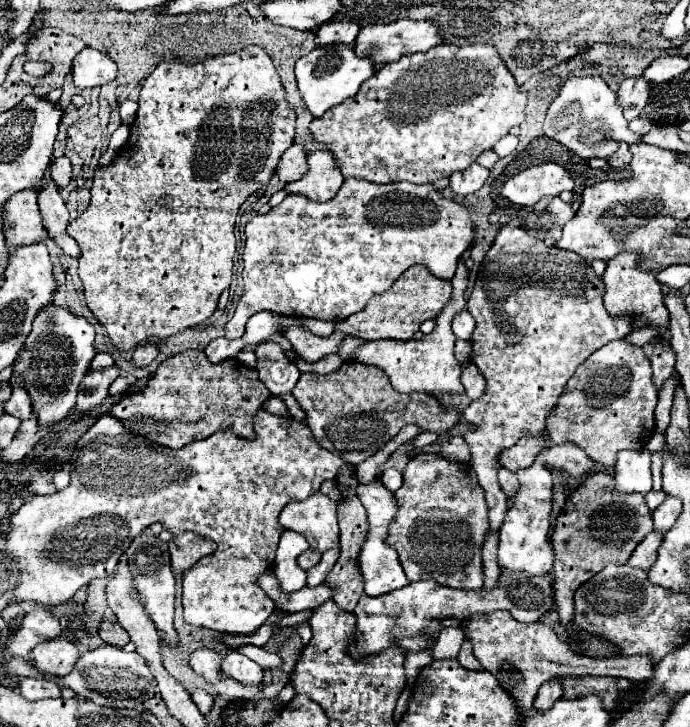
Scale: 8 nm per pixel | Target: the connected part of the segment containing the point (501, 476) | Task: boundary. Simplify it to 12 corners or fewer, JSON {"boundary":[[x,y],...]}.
{"boundary":[[504,468],[498,472],[498,480],[508,500],[518,488],[516,474]]}

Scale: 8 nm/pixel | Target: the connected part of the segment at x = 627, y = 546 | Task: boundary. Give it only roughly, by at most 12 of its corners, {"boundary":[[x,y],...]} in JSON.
{"boundary":[[590,474],[552,530],[556,612],[572,652],[574,592],[654,530],[642,494]]}

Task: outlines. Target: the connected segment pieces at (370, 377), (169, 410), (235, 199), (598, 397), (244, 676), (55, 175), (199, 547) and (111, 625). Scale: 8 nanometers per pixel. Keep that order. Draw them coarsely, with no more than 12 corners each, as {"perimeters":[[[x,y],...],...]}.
{"perimeters":[[[346,360],[292,394],[316,442],[354,466],[408,424],[458,424],[434,396],[400,396]],[[204,352],[166,358],[108,414],[168,448],[252,438],[258,372]],[[268,52],[164,60],[66,228],[118,350],[214,314],[292,146]],[[596,350],[548,418],[552,444],[614,466],[654,432],[646,352]],[[224,662],[222,672],[246,686],[262,684],[254,662]],[[56,158],[50,166],[58,188],[70,184],[70,160]],[[182,532],[167,542],[176,572],[186,572],[216,544]],[[108,616],[100,624],[100,638],[106,644],[122,648],[130,638],[118,624],[116,616]]]}

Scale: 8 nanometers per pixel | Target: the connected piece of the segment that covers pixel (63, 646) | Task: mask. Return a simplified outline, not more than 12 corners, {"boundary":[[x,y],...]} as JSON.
{"boundary":[[54,638],[36,646],[32,656],[40,672],[66,676],[80,650]]}

